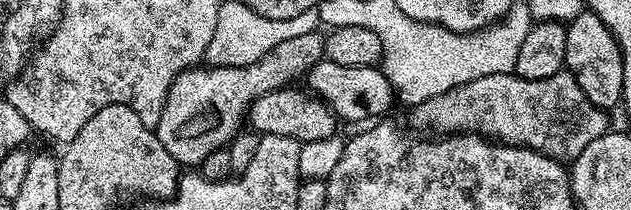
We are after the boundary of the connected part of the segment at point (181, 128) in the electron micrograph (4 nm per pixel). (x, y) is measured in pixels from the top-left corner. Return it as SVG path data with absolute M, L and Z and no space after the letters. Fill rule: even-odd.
M309 31L305 35L297 35L294 39L285 39L285 43L277 43L273 51L269 51L260 61L245 67L192 67L175 76L175 82L169 87L165 107L161 111L159 126L155 133L161 139L165 151L173 155L173 159L183 167L198 167L205 155L213 155L213 151L231 144L235 134L244 128L247 111L251 104L261 95L274 89L288 88L302 78L318 61L324 60L322 32Z

